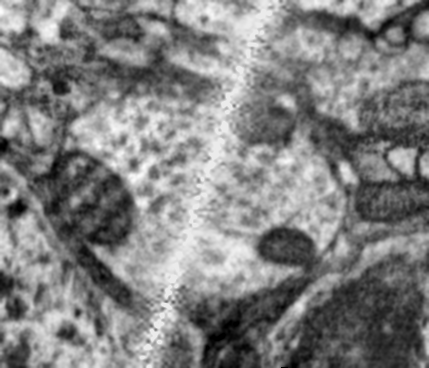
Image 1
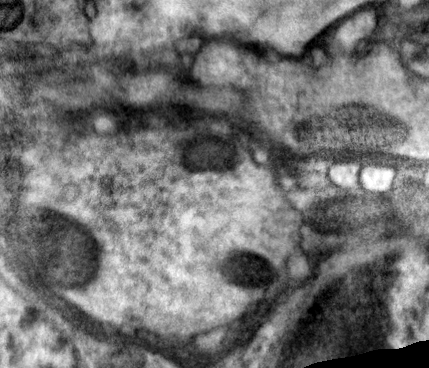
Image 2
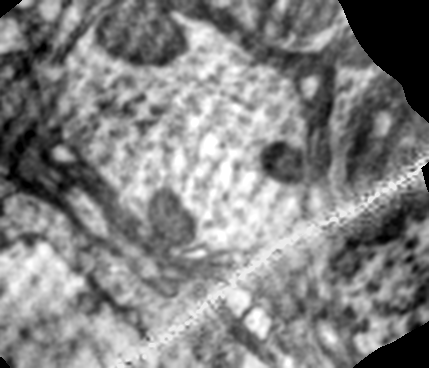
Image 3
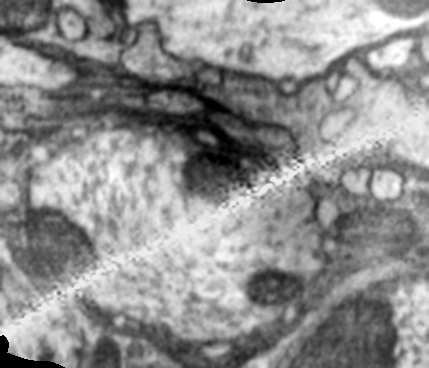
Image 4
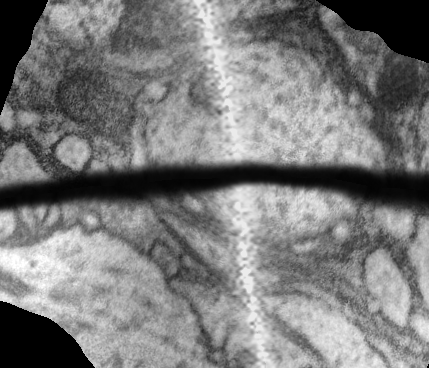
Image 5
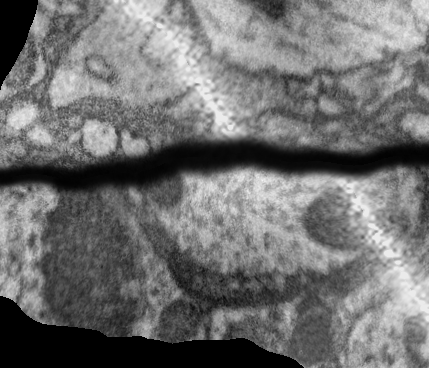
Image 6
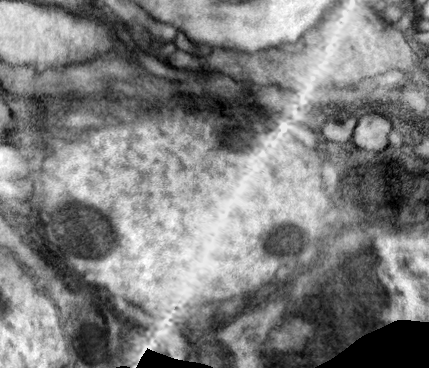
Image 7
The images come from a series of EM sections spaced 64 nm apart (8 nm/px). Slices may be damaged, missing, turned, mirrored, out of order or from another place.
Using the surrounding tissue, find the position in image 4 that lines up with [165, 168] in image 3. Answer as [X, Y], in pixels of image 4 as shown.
[168, 195]

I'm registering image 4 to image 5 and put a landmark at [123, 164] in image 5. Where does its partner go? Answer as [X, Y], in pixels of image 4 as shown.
[338, 200]

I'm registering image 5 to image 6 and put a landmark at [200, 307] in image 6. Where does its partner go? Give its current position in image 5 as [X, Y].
[307, 6]

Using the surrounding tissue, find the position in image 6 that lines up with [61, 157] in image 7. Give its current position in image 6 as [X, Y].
[401, 173]

